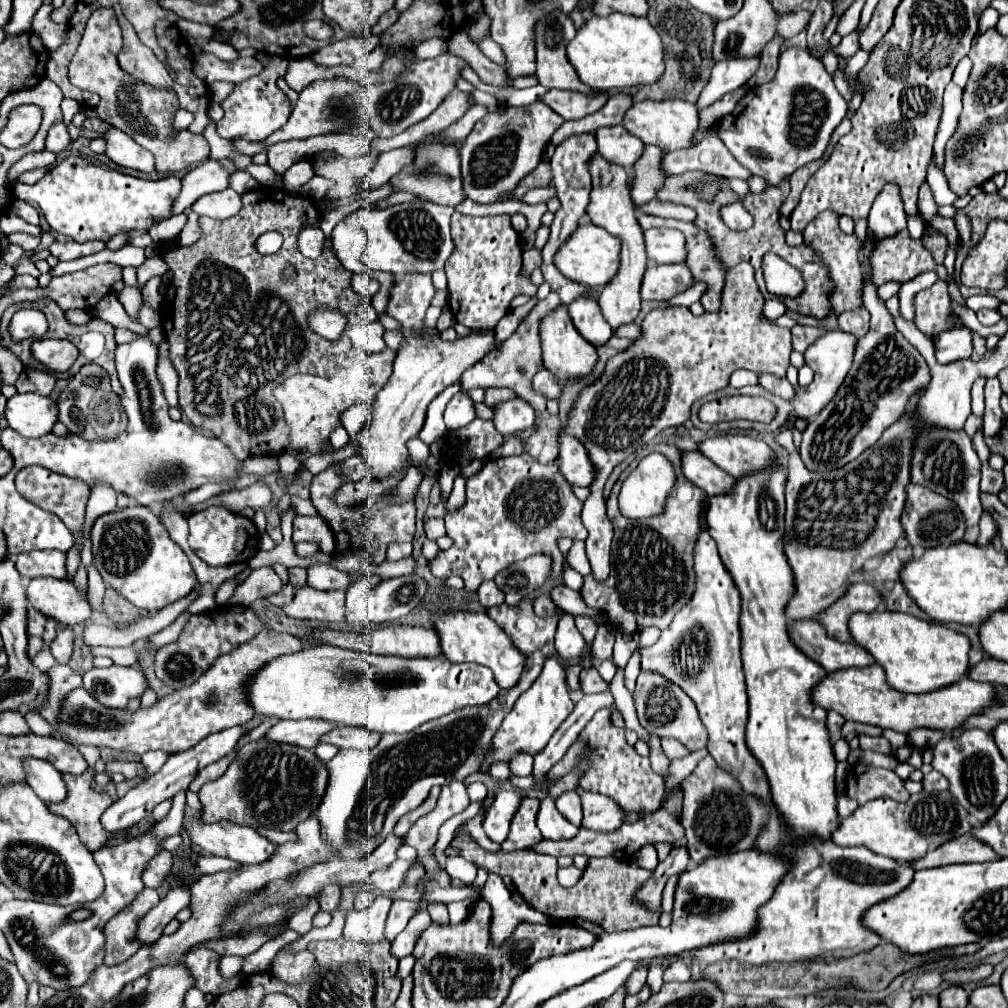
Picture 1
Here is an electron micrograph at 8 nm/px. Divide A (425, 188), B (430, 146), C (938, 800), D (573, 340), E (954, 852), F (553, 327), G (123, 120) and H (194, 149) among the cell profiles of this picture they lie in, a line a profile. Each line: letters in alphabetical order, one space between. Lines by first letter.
A B
C
D F
E
G H

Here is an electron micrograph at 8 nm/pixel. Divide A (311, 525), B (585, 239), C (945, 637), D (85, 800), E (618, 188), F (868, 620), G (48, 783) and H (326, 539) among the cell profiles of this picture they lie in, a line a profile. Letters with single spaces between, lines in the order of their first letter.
A H
B
C F
D
E
G

